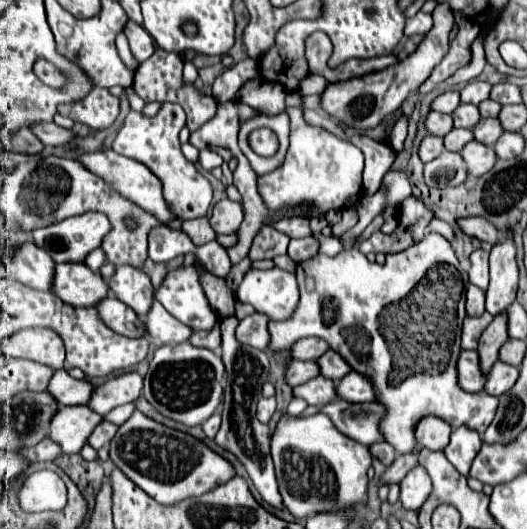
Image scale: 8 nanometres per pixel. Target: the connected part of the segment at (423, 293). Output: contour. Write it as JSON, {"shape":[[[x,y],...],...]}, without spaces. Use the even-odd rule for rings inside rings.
{"shape":[[[427,234],[411,248],[387,254],[387,262],[381,266],[369,262],[357,248],[339,252],[337,256],[317,254],[297,264],[297,282],[301,300],[295,314],[285,322],[269,322],[269,348],[287,350],[297,338],[317,336],[329,344],[331,350],[343,356],[351,370],[367,376],[375,388],[375,400],[383,404],[385,414],[381,420],[383,440],[389,442],[397,454],[407,454],[417,448],[413,428],[425,416],[439,416],[453,428],[461,424],[469,430],[483,434],[495,418],[499,400],[489,394],[465,392],[457,384],[455,364],[459,358],[461,328],[457,322],[457,302],[463,296],[465,280],[451,248],[449,240],[441,234]],[[307,276],[313,278],[313,288],[307,288]]]}

